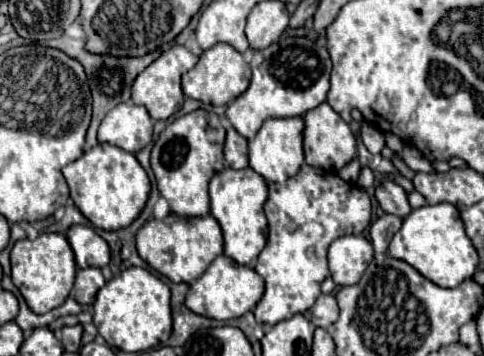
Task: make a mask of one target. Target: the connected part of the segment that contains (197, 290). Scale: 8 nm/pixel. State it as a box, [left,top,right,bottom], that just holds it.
[186,255,264,321]

